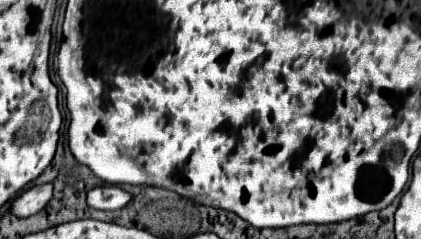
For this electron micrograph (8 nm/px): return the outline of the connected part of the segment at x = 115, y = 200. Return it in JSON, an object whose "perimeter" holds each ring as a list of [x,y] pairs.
{"perimeter":[[[103,185],[103,187],[95,187],[87,193],[87,203],[93,209],[101,209],[101,211],[115,211],[121,209],[129,203],[131,195],[127,191],[123,191],[121,187],[115,185]]]}

